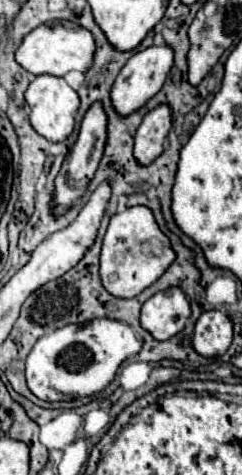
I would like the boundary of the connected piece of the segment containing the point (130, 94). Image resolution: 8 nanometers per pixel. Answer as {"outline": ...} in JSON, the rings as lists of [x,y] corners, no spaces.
{"outline":[[[151,46],[145,48],[137,54],[133,54],[133,58],[127,62],[127,66],[123,66],[123,70],[119,72],[113,90],[111,90],[111,106],[119,116],[129,116],[133,112],[137,112],[141,106],[147,104],[147,100],[151,100],[163,86],[167,72],[171,70],[171,62],[173,62],[173,54],[169,46]]]}

